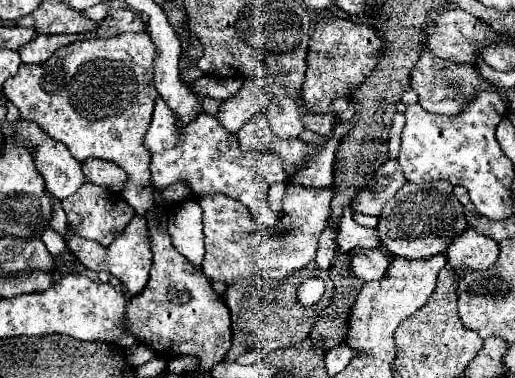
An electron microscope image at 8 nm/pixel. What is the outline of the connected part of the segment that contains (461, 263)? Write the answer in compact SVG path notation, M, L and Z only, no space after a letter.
M476 229L464 231L452 241L446 251L448 265L456 269L488 269L498 259L498 243L492 237L480 235Z

